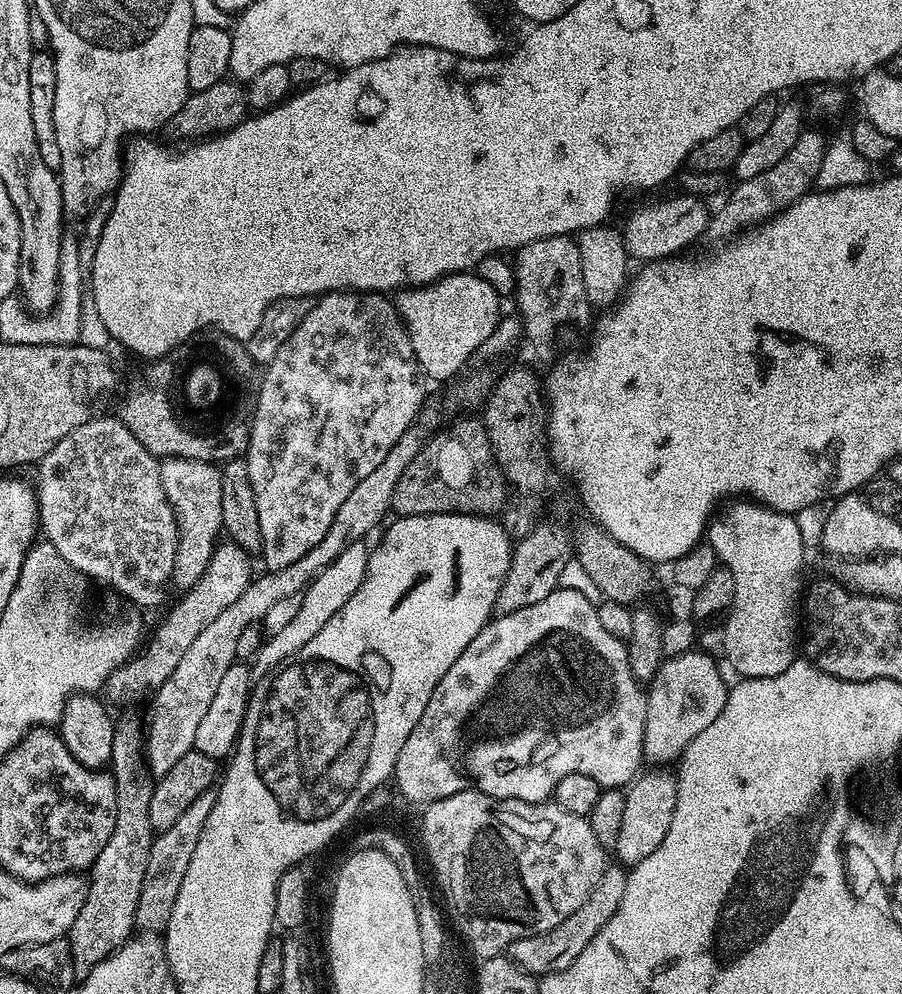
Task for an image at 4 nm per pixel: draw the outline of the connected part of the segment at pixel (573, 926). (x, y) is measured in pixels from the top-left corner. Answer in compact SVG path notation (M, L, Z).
M605 867L602 878L598 878L598 882L594 886L594 890L590 890L586 902L582 906L578 906L578 910L574 910L574 914L570 914L570 918L566 918L566 922L554 926L554 930L549 932L518 938L506 950L508 959L514 961L523 972L527 972L533 978L553 976L554 973L570 967L574 958L590 944L594 934L602 926L606 926L606 922L610 922L614 910L618 910L618 902L622 902L622 894L626 890L628 881L628 872L623 867L615 867Z

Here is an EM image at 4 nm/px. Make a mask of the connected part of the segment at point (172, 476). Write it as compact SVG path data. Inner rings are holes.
M169 456L160 460L162 487L169 499L170 506L176 514L176 522L179 528L179 548L176 561L173 564L171 583L177 584L180 590L193 588L202 578L206 566L210 562L216 545L222 536L224 523L222 522L222 478L221 469L215 463L206 460L191 460L190 458L178 458Z

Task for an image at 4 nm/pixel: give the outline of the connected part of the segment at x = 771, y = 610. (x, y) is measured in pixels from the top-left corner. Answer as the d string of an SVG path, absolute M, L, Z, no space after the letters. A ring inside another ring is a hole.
M740 498L733 508L717 511L707 529L706 540L716 551L716 559L723 567L734 574L734 602L732 611L727 613L724 624L724 652L728 655L728 664L737 672L737 677L753 680L770 678L782 674L798 659L798 620L796 612L802 608L802 584L800 571L804 568L806 547L799 532L796 516L779 512L757 504L751 498Z

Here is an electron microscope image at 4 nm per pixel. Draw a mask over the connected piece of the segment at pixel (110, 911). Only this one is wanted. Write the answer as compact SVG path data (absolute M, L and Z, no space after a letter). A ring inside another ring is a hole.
M124 716L115 721L110 761L110 779L116 789L112 833L108 835L107 842L87 873L84 901L66 933L72 964L80 974L87 974L95 964L121 948L129 939L130 930L133 931L134 928L136 902L142 890L146 858L154 839L150 826L152 787L149 781L144 781L144 738L141 721L139 724L132 716Z

